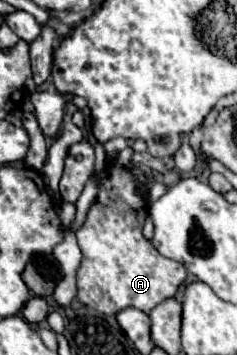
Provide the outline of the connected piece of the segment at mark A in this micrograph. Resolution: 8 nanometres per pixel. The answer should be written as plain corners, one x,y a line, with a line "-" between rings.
125,147
97,175
97,199
77,231
77,243
83,253
77,271
77,299
103,315
117,315
127,307
149,313
161,301
173,297
187,277
181,263
157,253
153,243
143,235
149,199
133,175
135,165
131,155
133,149

